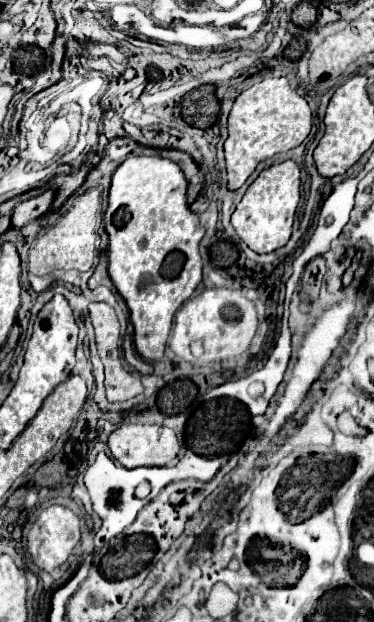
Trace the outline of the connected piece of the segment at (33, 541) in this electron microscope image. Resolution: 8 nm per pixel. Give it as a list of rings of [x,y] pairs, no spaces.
[[[46,507],[28,533],[28,553],[42,571],[60,567],[80,541],[80,519],[68,507]]]

